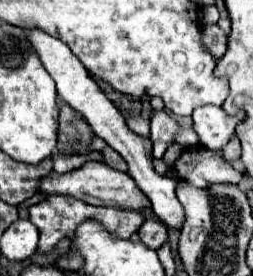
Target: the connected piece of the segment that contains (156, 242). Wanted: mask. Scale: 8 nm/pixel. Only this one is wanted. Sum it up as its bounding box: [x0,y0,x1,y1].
[139,219,167,249]

